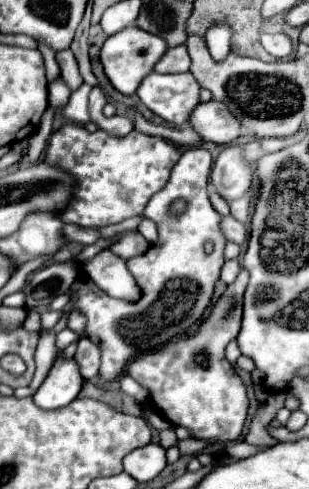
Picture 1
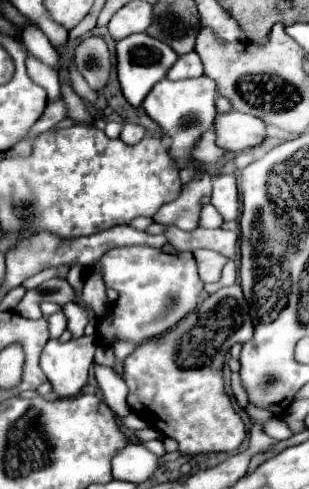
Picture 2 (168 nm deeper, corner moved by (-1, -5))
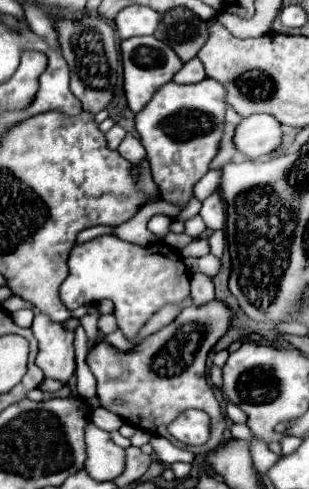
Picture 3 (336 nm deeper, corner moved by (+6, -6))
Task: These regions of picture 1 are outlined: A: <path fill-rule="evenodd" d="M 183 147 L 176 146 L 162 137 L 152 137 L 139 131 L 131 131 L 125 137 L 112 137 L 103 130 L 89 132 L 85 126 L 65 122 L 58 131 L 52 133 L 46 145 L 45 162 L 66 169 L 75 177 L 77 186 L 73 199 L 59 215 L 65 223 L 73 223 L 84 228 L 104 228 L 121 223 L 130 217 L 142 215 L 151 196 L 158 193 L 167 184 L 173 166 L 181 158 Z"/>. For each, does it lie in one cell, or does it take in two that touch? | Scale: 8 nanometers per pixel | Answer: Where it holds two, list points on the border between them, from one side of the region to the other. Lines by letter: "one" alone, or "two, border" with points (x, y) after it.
A: one

